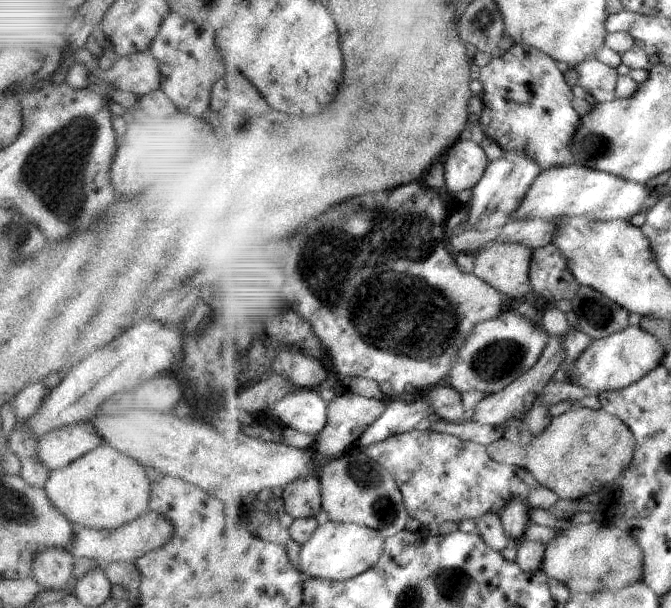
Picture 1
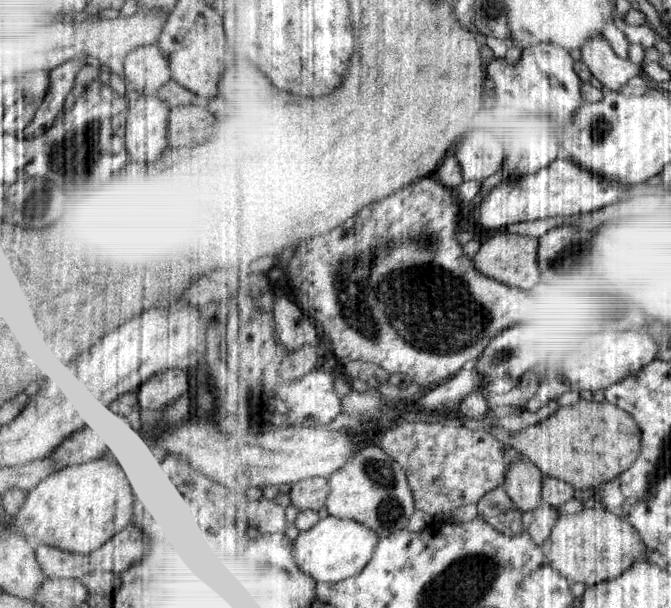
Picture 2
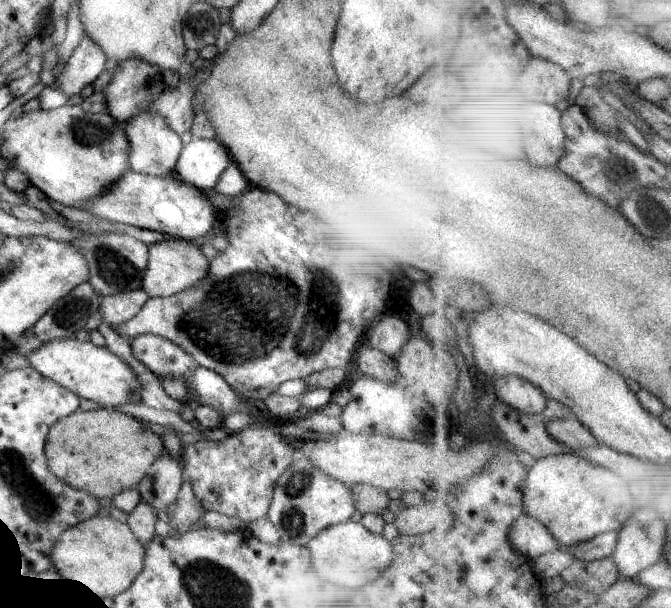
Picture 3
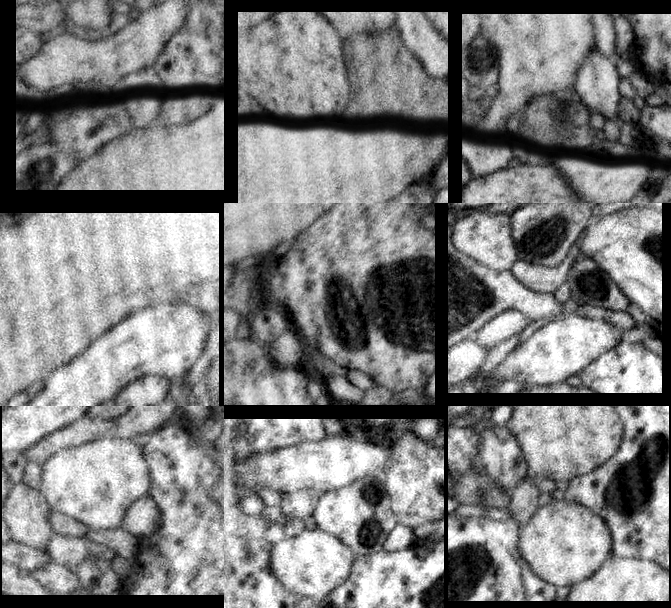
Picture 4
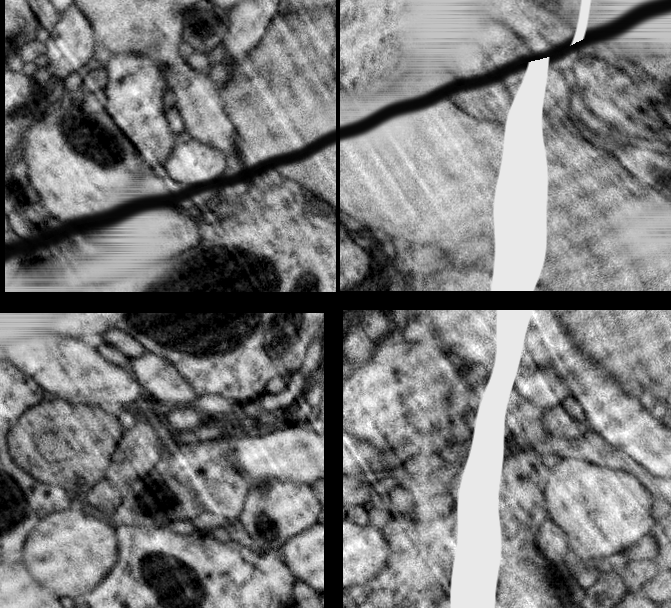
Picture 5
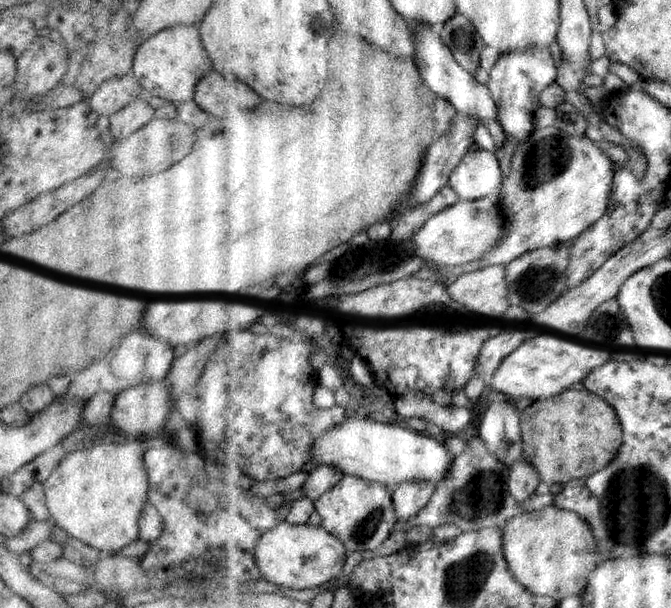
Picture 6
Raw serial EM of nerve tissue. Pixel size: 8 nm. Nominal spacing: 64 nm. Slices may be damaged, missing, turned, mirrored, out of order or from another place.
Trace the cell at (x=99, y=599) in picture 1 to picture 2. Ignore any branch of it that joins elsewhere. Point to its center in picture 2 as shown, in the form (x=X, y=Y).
(x=57, y=596)

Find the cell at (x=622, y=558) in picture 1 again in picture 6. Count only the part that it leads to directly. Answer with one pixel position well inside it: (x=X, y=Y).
(x=553, y=552)

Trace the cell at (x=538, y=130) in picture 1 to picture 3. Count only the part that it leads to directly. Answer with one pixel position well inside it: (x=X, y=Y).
(x=134, y=87)

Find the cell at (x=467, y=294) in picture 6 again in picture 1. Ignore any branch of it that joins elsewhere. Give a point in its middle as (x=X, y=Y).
(x=507, y=267)

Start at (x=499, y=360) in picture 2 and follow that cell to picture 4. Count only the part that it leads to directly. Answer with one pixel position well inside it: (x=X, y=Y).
(x=512, y=322)

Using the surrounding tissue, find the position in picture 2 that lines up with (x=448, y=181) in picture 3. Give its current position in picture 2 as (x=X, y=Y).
(x=233, y=173)

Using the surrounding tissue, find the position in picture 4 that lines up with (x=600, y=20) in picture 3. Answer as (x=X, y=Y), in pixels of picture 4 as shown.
(x=84, y=29)

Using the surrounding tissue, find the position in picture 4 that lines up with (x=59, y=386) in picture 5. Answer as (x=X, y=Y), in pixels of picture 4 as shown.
(x=563, y=369)

